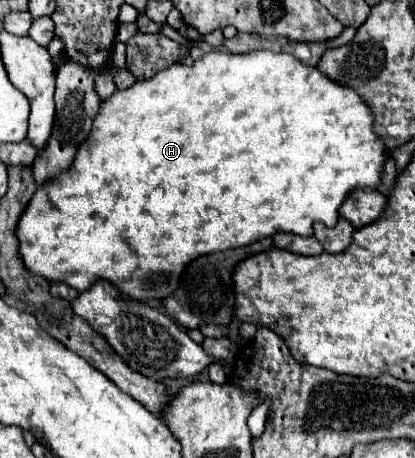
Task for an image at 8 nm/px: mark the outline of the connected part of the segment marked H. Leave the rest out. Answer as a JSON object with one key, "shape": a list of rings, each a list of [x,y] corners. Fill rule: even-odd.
{"shape":[[[211,50],[201,60],[195,60],[193,66],[173,64],[157,72],[149,80],[139,80],[127,90],[117,90],[101,102],[101,110],[93,120],[93,130],[89,138],[81,144],[81,148],[77,148],[77,158],[73,158],[73,166],[69,166],[65,174],[53,178],[53,186],[41,186],[41,190],[37,190],[29,200],[29,210],[25,210],[25,218],[17,222],[17,236],[21,238],[21,260],[25,260],[25,266],[29,266],[33,274],[41,274],[49,282],[63,282],[77,292],[85,292],[85,288],[89,288],[97,280],[107,280],[117,286],[121,294],[133,300],[161,302],[161,298],[169,298],[169,294],[177,290],[181,274],[185,272],[189,262],[199,256],[253,244],[257,240],[273,236],[275,232],[311,236],[313,222],[321,222],[325,226],[337,224],[337,210],[351,188],[377,188],[381,182],[385,150],[381,148],[383,140],[377,138],[371,126],[371,110],[351,88],[337,86],[317,68],[301,64],[291,54],[275,54],[267,50],[255,50],[249,54],[227,54],[223,50]]]}

